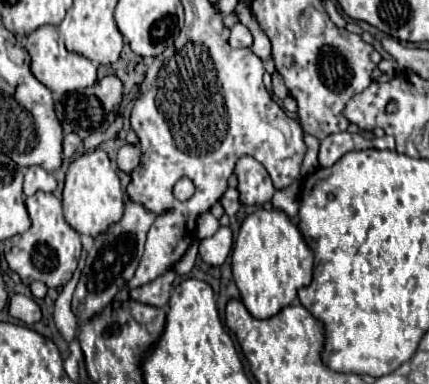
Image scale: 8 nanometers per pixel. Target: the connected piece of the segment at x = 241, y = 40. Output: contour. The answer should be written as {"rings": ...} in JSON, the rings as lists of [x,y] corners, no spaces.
{"rings":[[[237,22],[237,24],[231,28],[229,44],[231,44],[233,48],[245,48],[245,46],[251,46],[251,44],[253,44],[253,36],[251,36],[251,32],[247,30],[247,26],[243,26],[241,22]]]}

